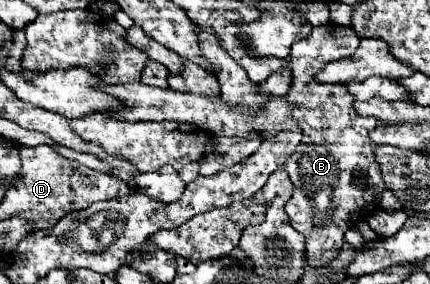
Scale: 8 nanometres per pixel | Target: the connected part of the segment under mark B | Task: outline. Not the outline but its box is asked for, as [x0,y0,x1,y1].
[286,22,386,268]

